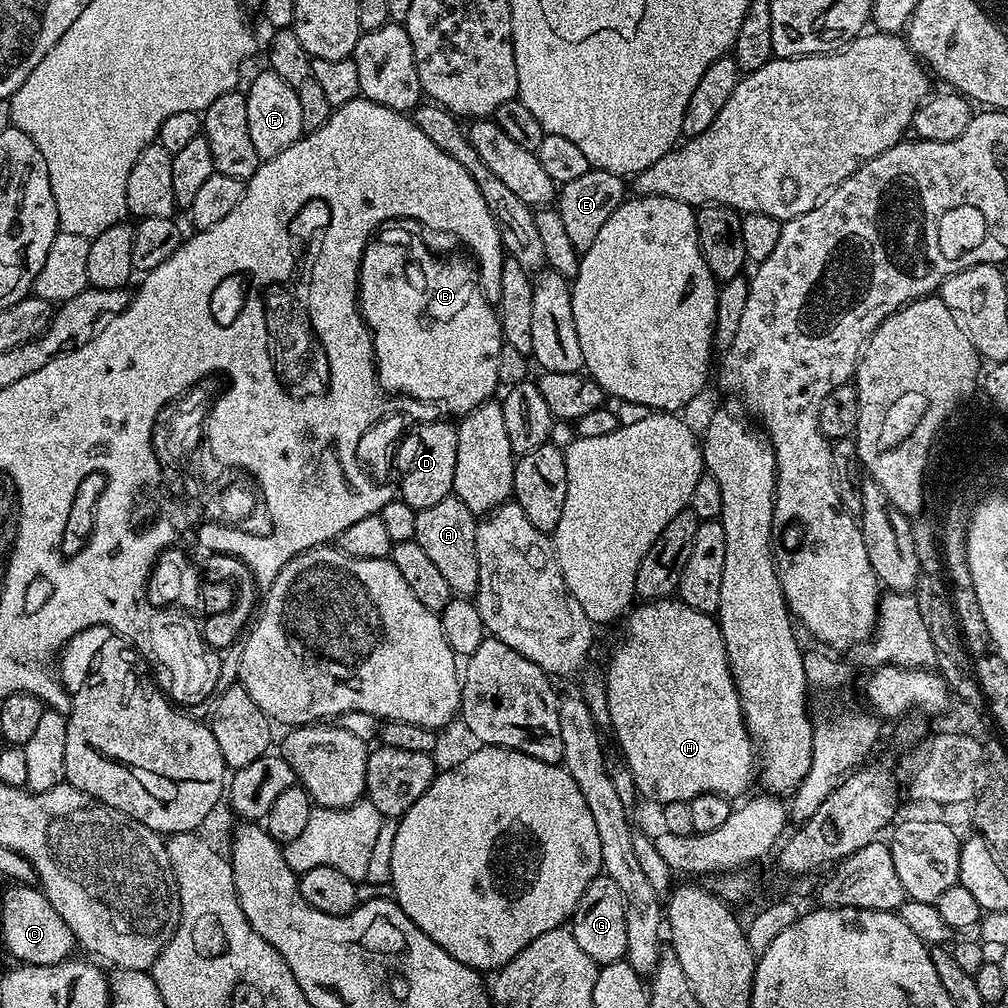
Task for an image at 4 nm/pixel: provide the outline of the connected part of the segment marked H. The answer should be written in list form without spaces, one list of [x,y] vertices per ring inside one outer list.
[[[678,598],[667,600],[649,600],[635,605],[623,617],[624,641],[612,652],[612,661],[608,664],[608,676],[606,675],[606,687],[608,690],[608,713],[610,714],[610,731],[616,735],[620,743],[619,755],[632,771],[632,777],[636,783],[636,791],[641,797],[648,800],[657,800],[657,805],[663,806],[670,802],[689,801],[698,794],[713,792],[719,796],[729,798],[743,797],[758,772],[758,753],[753,745],[751,736],[748,735],[748,727],[744,725],[742,706],[738,698],[738,690],[734,686],[734,678],[728,669],[726,658],[726,646],[722,642],[720,625],[715,615],[707,612],[699,612],[690,606],[686,606]]]

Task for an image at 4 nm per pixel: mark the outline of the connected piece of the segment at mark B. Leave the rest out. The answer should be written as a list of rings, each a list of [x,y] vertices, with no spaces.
[[[384,226],[364,247],[360,263],[358,303],[360,314],[372,334],[376,353],[376,378],[385,393],[401,392],[412,400],[441,404],[456,418],[489,403],[501,387],[498,378],[502,345],[496,309],[482,294],[473,265],[464,260],[439,260],[418,237],[404,226]]]

